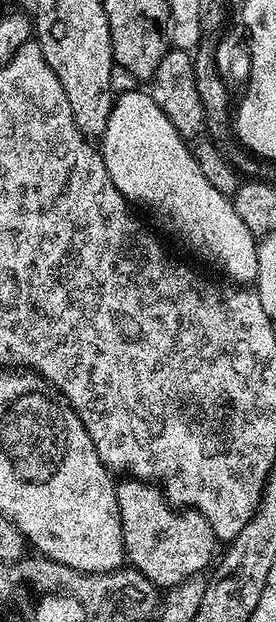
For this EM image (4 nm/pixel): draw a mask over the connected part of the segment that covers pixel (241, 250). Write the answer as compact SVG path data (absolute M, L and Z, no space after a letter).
M148 90L123 92L114 98L99 150L115 189L130 204L158 211L163 218L170 219L174 229L189 242L190 249L199 258L214 263L226 280L237 285L249 285L256 280L258 240L243 225L243 217L235 213L232 198L219 193L203 177L190 144L171 125L167 113L159 109Z

